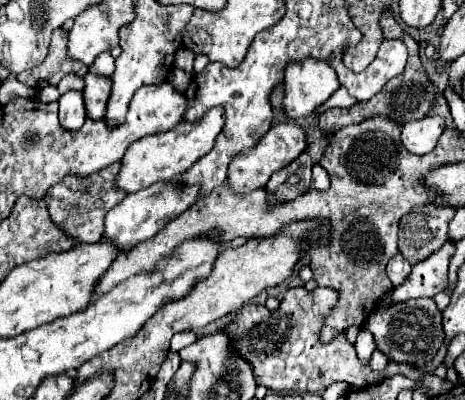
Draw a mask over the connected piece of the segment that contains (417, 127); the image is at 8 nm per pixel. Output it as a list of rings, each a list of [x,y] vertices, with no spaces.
[[[428,116],[422,120],[412,120],[402,128],[402,144],[412,154],[428,154],[436,148],[440,134],[446,130],[446,120],[442,116]]]

